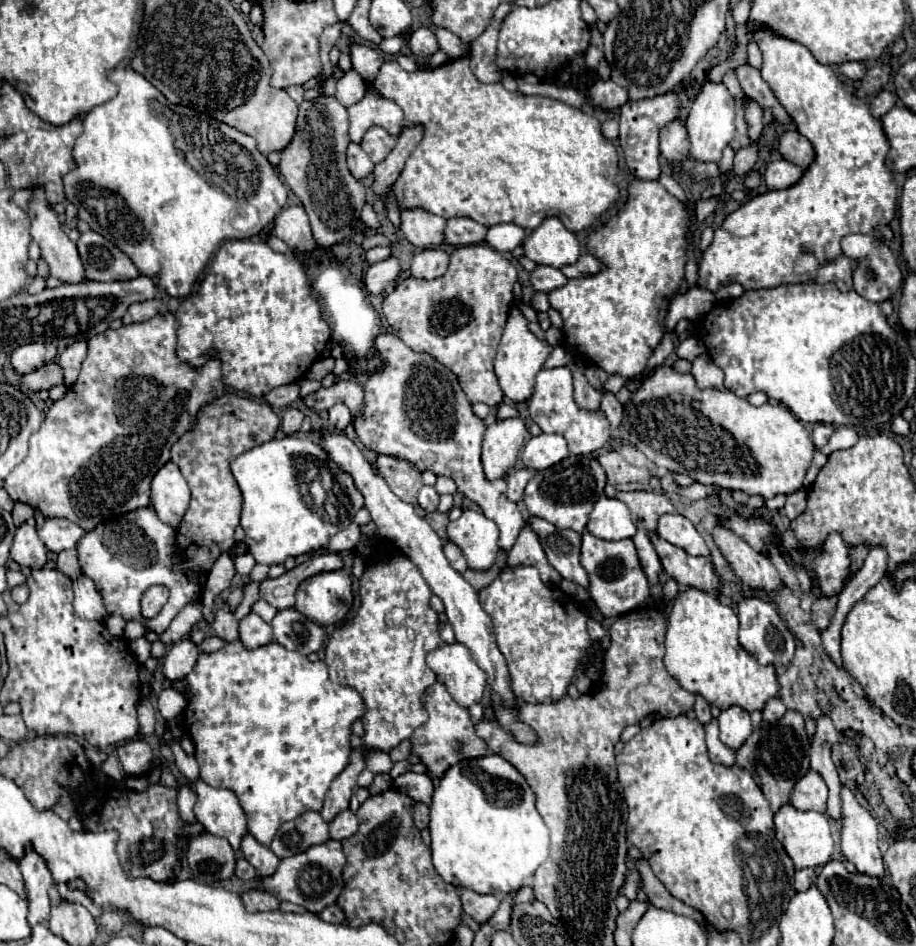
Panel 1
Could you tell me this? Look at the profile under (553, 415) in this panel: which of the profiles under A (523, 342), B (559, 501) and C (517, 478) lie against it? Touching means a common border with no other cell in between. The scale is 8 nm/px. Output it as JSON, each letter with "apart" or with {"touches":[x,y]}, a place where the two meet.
{"A":{"touches":[534,385]},"B":{"touches":[581,455]},"C":"apart"}

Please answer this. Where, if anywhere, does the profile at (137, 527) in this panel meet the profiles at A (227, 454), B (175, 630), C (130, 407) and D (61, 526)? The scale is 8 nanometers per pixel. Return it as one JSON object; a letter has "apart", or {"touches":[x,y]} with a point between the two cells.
{"A":{"touches":[179,552]},"B":{"touches":[176,616]},"C":{"touches":[132,510]},"D":{"touches":[79,539]}}

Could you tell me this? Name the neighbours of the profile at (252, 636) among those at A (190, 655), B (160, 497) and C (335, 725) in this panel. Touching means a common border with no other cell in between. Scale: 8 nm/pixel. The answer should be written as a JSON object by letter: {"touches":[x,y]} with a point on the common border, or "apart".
{"A":"apart","B":"apart","C":{"touches":[254,648]}}

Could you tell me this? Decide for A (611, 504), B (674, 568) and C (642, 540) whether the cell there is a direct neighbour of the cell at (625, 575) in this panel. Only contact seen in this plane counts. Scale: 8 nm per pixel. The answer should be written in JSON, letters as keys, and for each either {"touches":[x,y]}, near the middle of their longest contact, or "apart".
{"A":{"touches":[606,538]},"B":"apart","C":{"touches":[639,562]}}

